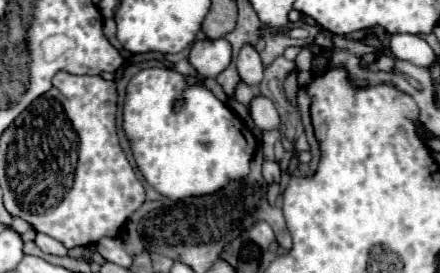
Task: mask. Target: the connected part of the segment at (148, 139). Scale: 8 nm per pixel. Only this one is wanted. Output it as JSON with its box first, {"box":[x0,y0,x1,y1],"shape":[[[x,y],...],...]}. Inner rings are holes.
{"box":[123,69,257,201],"shape":[[[143,69],[129,81],[123,109],[123,129],[131,141],[133,157],[145,181],[155,191],[175,201],[185,197],[213,195],[227,183],[245,179],[253,153],[257,151],[255,135],[231,109],[227,109],[225,103],[221,103],[203,85],[189,85],[181,73],[171,69]],[[177,101],[183,101],[179,111],[173,109]]]}

